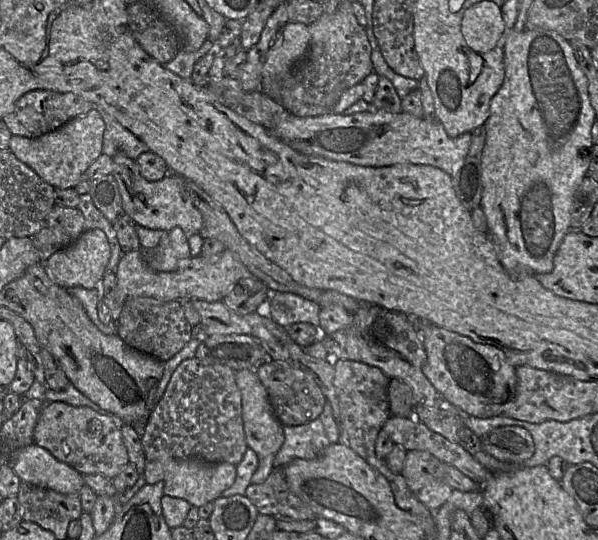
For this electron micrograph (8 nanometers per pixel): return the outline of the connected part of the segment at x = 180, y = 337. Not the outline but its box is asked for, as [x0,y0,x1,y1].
[117,297,192,362]

